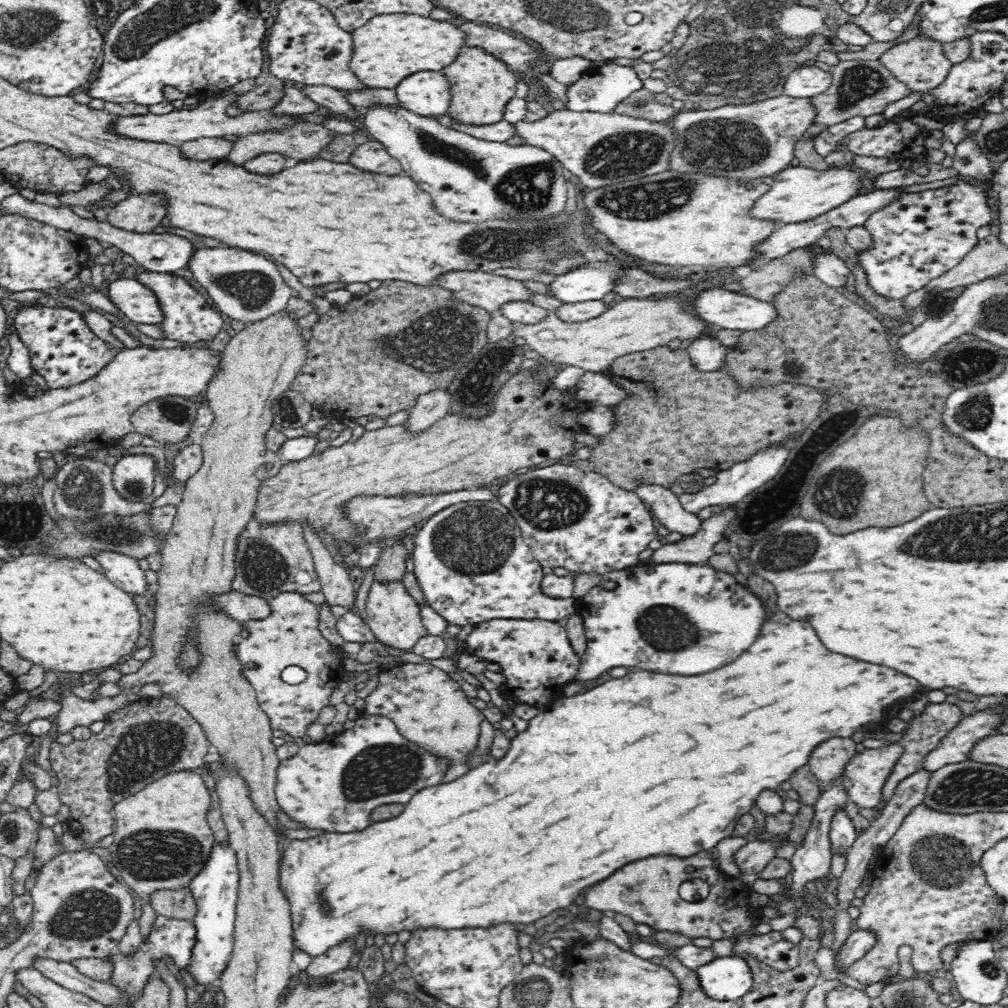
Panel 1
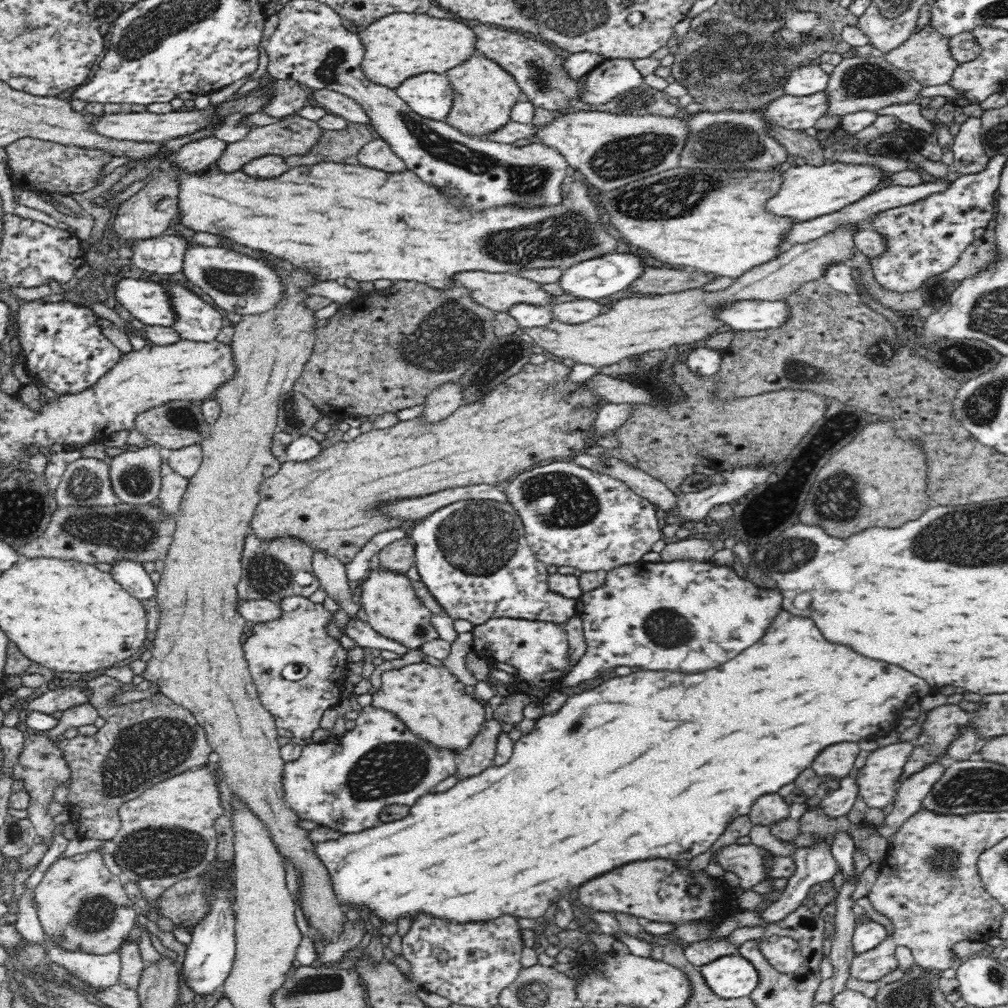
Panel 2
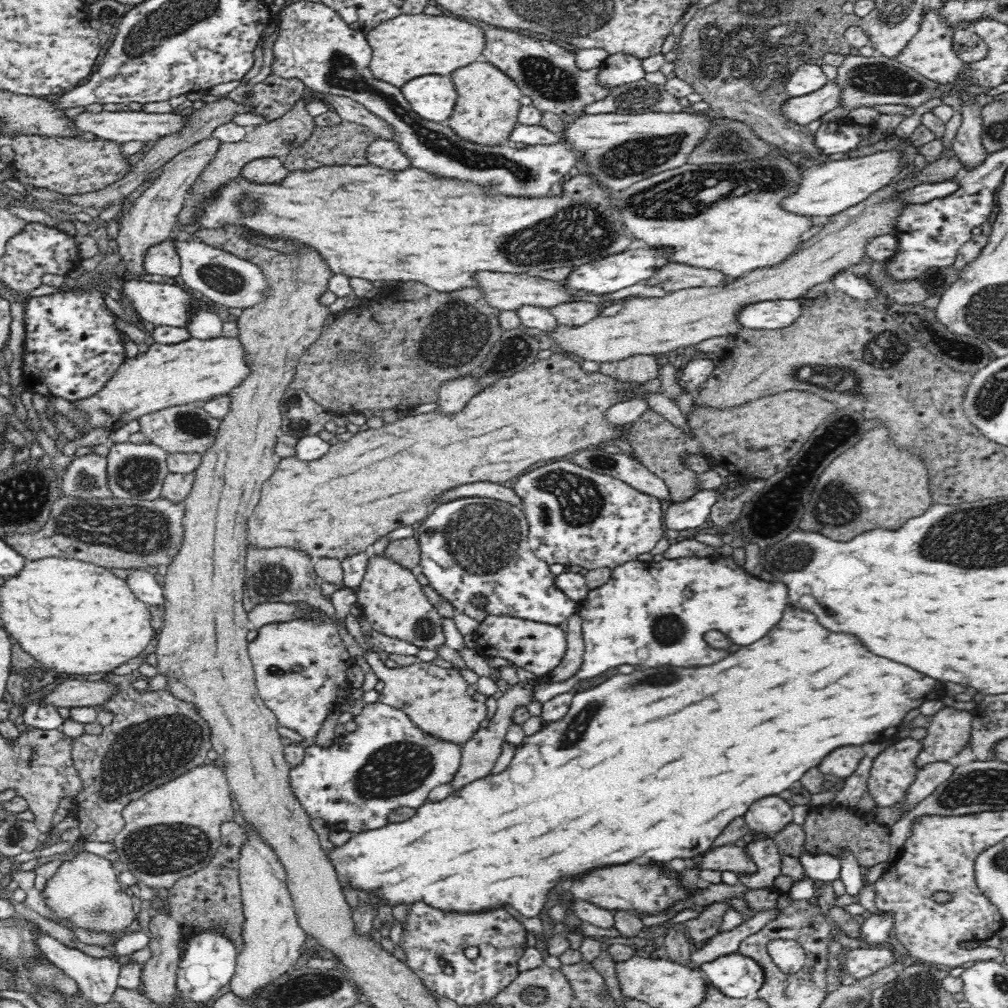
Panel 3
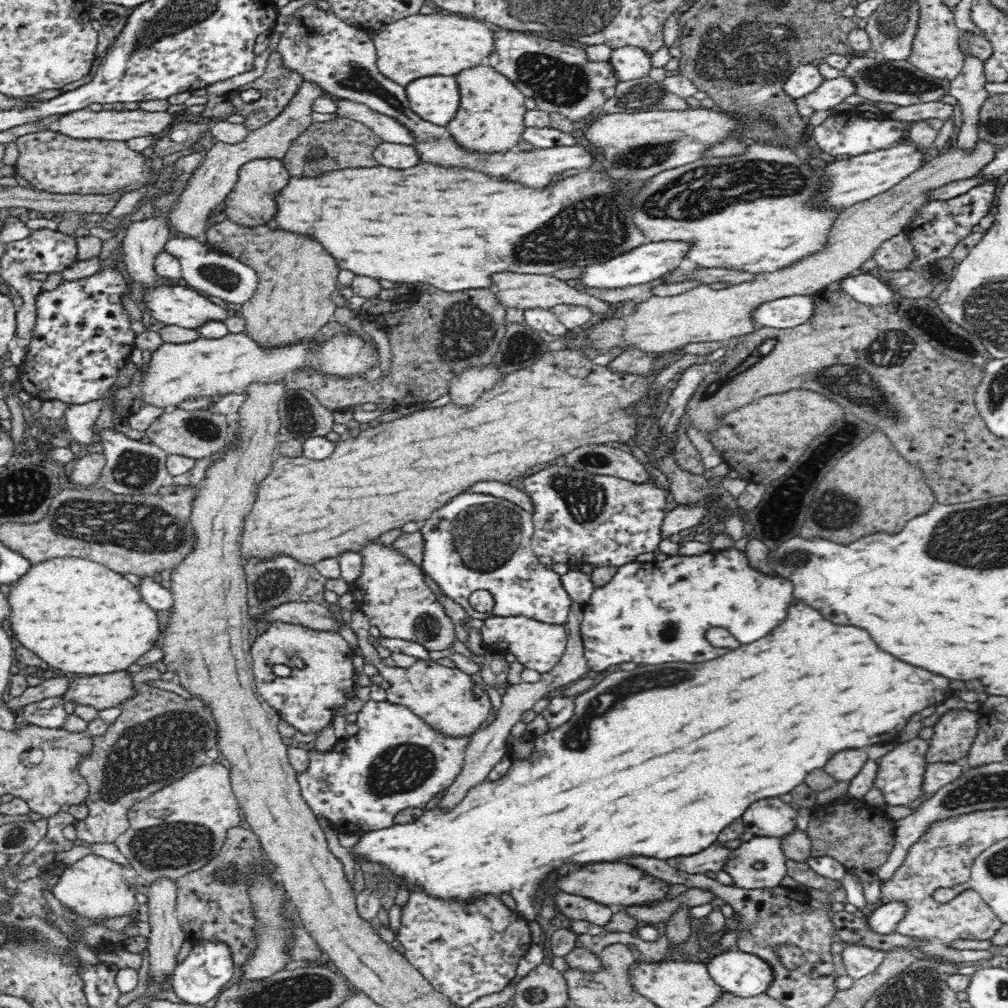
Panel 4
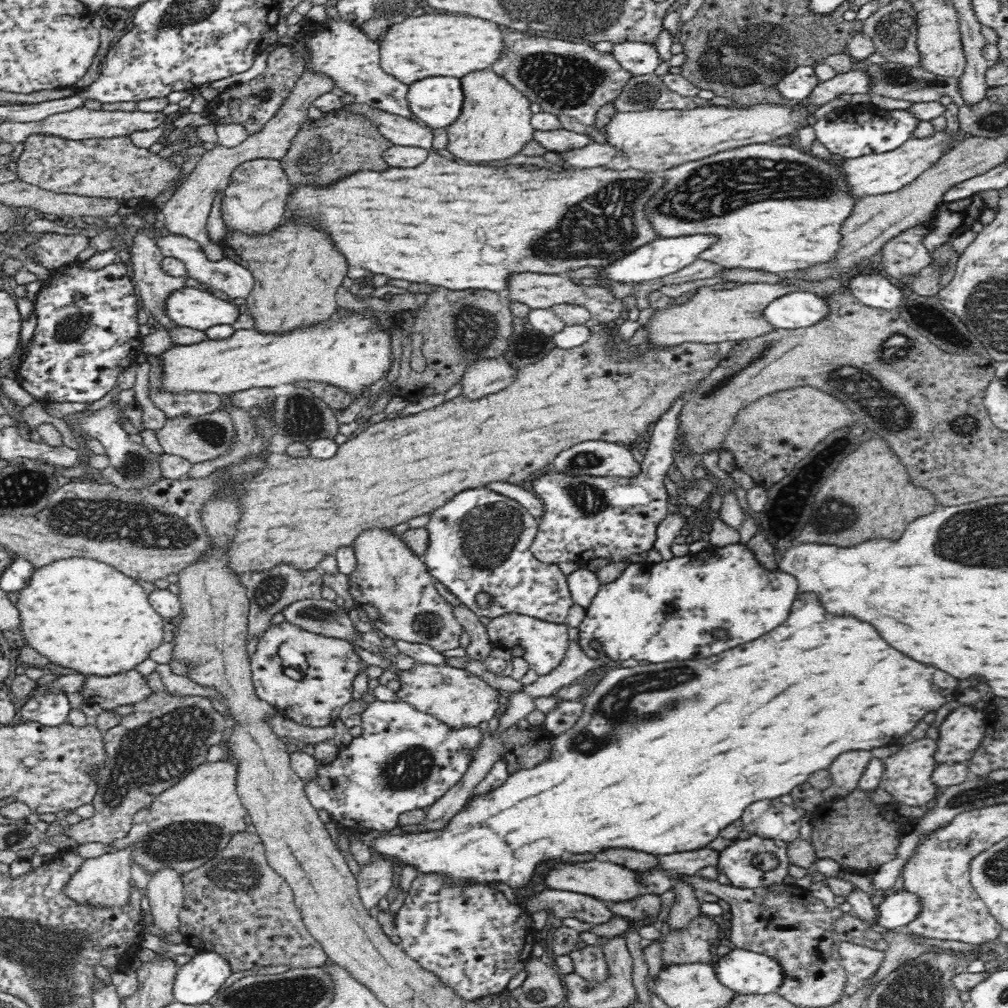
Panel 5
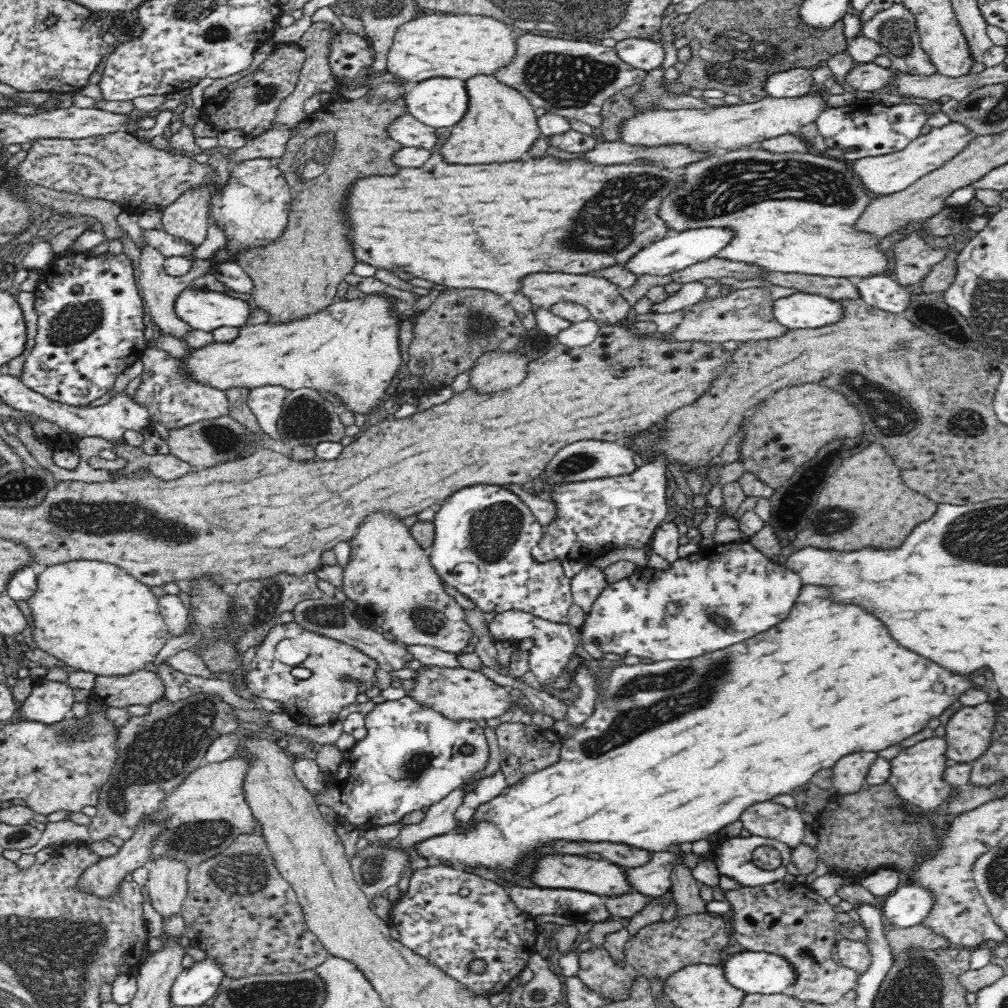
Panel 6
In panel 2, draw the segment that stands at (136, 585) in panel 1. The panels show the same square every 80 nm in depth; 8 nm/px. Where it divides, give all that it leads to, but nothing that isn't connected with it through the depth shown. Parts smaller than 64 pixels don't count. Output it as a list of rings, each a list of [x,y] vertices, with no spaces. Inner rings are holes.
[[[130,561],[118,562],[111,566],[110,572],[118,582],[122,582],[126,590],[130,590],[134,598],[146,601],[156,598],[158,592],[156,584],[152,582],[150,573],[146,572],[141,564]]]

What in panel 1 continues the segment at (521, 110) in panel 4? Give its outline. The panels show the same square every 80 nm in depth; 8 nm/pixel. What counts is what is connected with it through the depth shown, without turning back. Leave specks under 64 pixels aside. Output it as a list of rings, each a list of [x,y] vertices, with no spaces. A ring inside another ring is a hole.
[[[464,46],[460,56],[441,71],[450,81],[452,96],[447,115],[455,124],[490,126],[505,120],[505,110],[510,100],[516,98],[518,79],[503,62],[481,48]]]

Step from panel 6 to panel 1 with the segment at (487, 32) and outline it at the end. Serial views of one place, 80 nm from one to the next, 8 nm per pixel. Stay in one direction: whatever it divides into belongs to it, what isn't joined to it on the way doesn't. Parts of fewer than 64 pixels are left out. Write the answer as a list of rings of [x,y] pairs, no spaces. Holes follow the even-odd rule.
[[[382,14],[352,31],[354,58],[352,70],[362,83],[378,89],[395,89],[398,83],[420,71],[441,71],[450,66],[466,46],[468,33],[449,21],[418,14]]]

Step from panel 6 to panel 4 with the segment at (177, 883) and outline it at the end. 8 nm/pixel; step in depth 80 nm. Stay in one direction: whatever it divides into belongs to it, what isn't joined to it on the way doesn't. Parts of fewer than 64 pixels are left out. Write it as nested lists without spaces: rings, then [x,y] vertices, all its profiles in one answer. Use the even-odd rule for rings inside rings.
[[[160,876],[154,882],[147,884],[150,887],[150,897],[142,898],[147,902],[149,910],[149,924],[151,932],[148,938],[148,952],[150,970],[158,978],[172,976],[172,972],[177,965],[176,956],[180,953],[180,948],[185,944],[187,938],[181,929],[180,921],[175,914],[178,900],[179,889],[177,882],[168,876]]]

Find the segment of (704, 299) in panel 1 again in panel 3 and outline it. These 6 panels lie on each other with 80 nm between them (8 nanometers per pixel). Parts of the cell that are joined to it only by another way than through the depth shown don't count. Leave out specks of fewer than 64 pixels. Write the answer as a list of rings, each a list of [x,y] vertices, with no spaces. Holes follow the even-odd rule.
[[[802,298],[778,299],[758,302],[746,306],[738,317],[744,328],[750,329],[786,329],[792,326],[804,314]]]

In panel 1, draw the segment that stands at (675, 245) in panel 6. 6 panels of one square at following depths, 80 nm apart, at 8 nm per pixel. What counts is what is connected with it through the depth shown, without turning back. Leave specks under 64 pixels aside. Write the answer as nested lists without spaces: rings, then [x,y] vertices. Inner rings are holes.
[[[610,255],[608,260],[598,260],[593,258],[558,274],[554,282],[550,282],[548,285],[548,295],[554,296],[554,298],[560,300],[560,302],[571,303],[571,302],[582,302],[589,300],[602,300],[606,294],[614,292],[614,288],[626,278],[628,270],[633,270],[630,268],[630,264],[614,258]]]

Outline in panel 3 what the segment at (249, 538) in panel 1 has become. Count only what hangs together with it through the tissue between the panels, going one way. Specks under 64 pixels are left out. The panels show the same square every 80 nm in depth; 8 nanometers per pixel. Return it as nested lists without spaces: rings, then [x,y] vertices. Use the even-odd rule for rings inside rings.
[[[276,548],[265,551],[249,549],[245,560],[244,606],[246,611],[254,610],[258,604],[298,603],[308,604],[325,612],[335,624],[340,622],[334,605],[322,594],[324,579],[318,576],[314,561],[302,552],[291,548]]]

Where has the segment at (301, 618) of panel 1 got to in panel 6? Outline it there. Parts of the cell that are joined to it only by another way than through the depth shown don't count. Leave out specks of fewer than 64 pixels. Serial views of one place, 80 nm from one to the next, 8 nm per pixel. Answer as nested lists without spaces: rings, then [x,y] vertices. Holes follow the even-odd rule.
[[[291,621],[274,626],[266,640],[258,646],[257,653],[246,672],[246,685],[257,697],[269,698],[284,704],[284,712],[290,712],[288,714],[299,723],[319,727],[335,722],[344,708],[356,702],[358,694],[364,694],[370,688],[374,688],[378,684],[378,670],[380,665],[377,661],[364,654],[358,647],[302,628],[298,622]],[[284,638],[300,638],[308,642],[310,654],[300,666],[311,670],[309,678],[294,678],[292,667],[280,662],[275,646]],[[344,676],[351,676],[350,681]],[[353,679],[356,679],[356,682],[353,682]]]

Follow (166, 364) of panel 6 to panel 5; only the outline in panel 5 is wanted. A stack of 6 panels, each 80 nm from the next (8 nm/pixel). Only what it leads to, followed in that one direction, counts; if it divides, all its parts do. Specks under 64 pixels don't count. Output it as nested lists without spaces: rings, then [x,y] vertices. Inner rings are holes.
[[[144,352],[148,364],[148,398],[164,412],[167,420],[198,418],[223,410],[223,398],[210,392],[169,392],[164,389],[165,360],[159,354]]]

